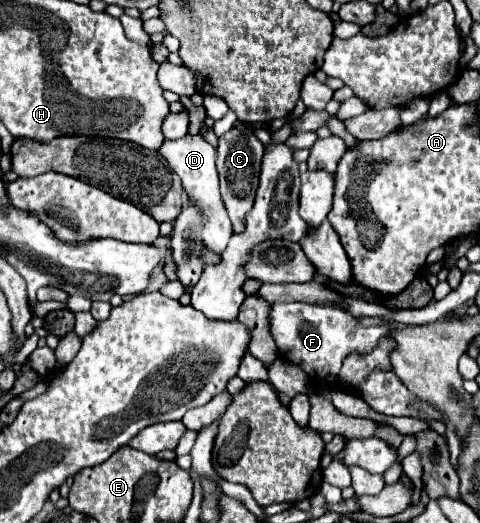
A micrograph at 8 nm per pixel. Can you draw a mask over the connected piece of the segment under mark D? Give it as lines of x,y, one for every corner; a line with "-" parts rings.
186,134
184,138
178,138
178,140
164,140
158,152
168,160
170,168
180,176
186,196
200,210
204,244
218,254
224,252
224,246
228,244
228,238
232,236
232,224
230,224
228,212
224,210
224,202
220,196
220,178
218,178
218,170
216,170
216,150
202,136

